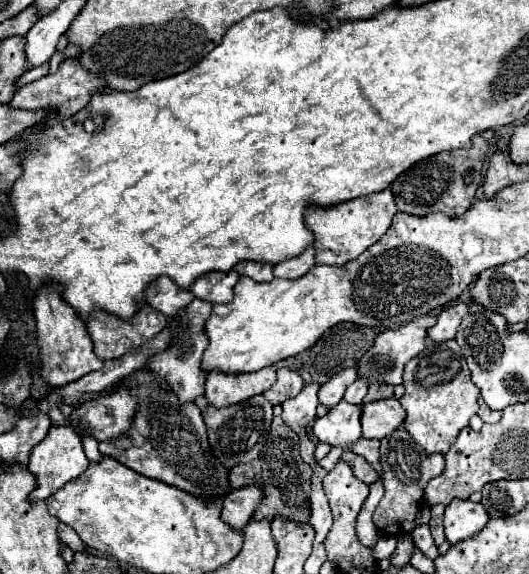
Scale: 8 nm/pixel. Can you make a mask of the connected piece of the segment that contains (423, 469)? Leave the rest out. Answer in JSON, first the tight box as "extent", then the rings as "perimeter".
{"extent":[374,427,444,537],"perimeter":[[[398,427],[394,433],[386,435],[380,441],[380,465],[382,465],[382,485],[384,497],[374,511],[374,525],[384,535],[402,537],[414,529],[414,517],[420,511],[424,489],[430,479],[438,477],[444,471],[444,457],[440,453],[428,455],[404,427]]]}

